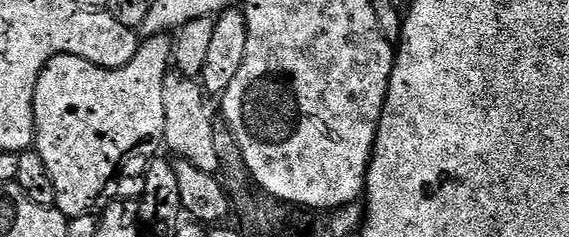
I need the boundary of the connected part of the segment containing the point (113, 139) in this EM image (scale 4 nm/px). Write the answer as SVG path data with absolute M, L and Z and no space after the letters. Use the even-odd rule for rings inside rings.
M151 35L140 44L137 55L125 67L106 69L89 63L77 55L57 55L43 69L37 79L37 91L33 99L35 112L35 143L33 148L45 159L49 167L49 179L53 179L54 208L67 218L95 213L108 204L115 185L115 176L130 161L142 157L151 159L163 145L165 135L165 79L172 68L172 38L167 35Z

